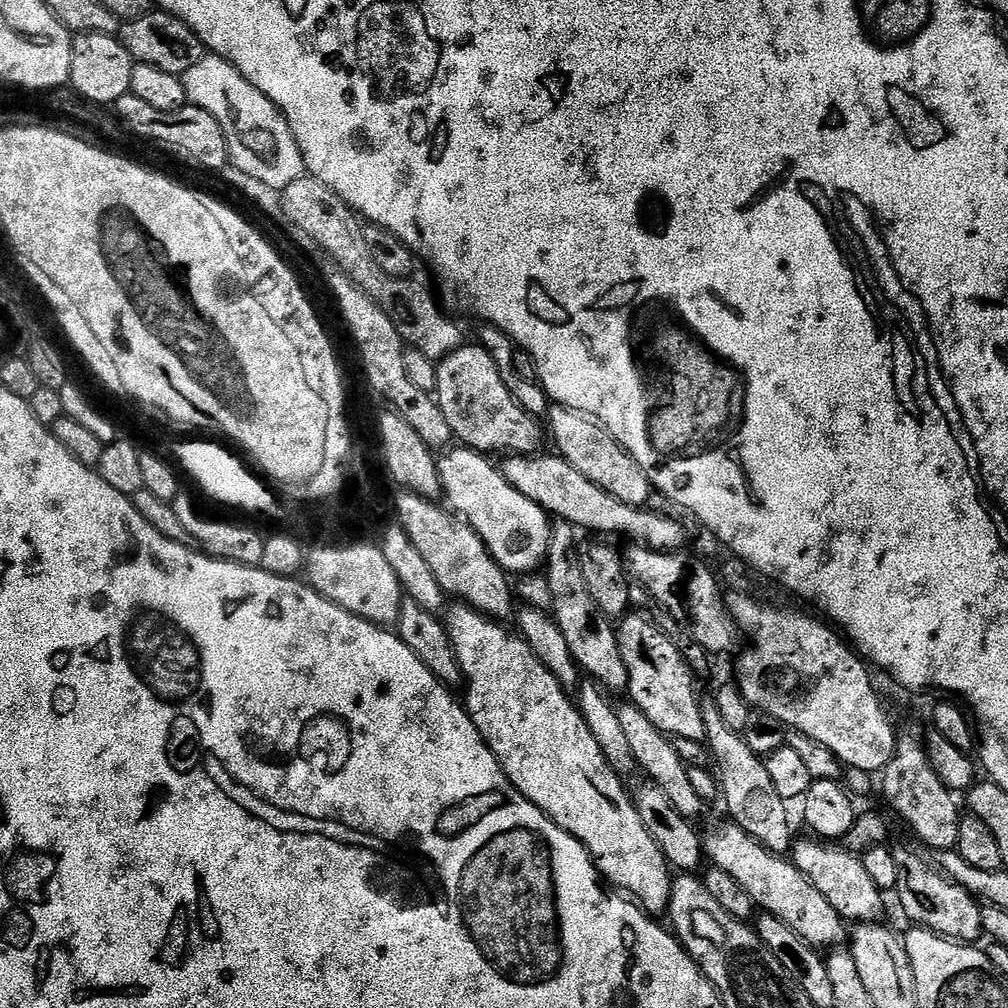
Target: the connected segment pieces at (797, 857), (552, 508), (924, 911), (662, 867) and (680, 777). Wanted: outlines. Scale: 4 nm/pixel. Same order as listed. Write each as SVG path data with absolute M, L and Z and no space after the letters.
M819 838L807 839L797 839L793 843L790 859L814 886L814 890L818 890L818 894L822 894L822 898L826 898L826 902L830 902L834 910L838 910L838 914L845 922L879 921L880 915L884 912L885 897L880 888L874 886L863 859L855 851L839 843L825 842Z
M536 454L530 456L509 455L502 471L506 482L518 490L518 494L526 494L530 502L547 512L549 517L557 521L572 525L577 530L585 528L588 532L605 532L608 536L629 536L629 541L645 548L652 548L655 552L679 553L686 539L682 525L668 520L665 516L649 510L647 507L634 508L618 502L610 494L594 486L588 478L578 474L570 462L563 460L559 454L544 456Z
M896 846L892 848L892 853L898 862L898 882L894 896L900 899L901 910L912 919L913 925L929 928L945 940L955 940L961 944L971 945L976 939L981 939L984 927L981 905L976 897L948 879L935 863L927 864L910 849Z
M460 602L456 606L447 609L446 627L468 688L468 717L474 722L481 738L488 743L508 781L517 792L534 802L534 806L541 808L559 828L582 842L584 849L595 860L601 877L613 889L627 894L653 918L667 913L674 879L668 859L662 850L658 850L658 842L650 838L646 826L642 826L633 797L624 789L625 781L608 765L602 750L598 750L598 742L594 742L594 734L590 734L573 697L571 700L568 697L571 695L556 675L538 662L534 650L530 650L523 636L511 627L503 628L503 623L477 612L466 603Z
M631 702L619 705L618 722L626 734L630 754L634 754L639 771L641 773L644 771L652 779L649 781L655 787L662 789L666 798L670 798L672 808L678 810L678 814L682 814L687 820L699 821L699 816L706 808L706 801L698 798L698 793L690 782L689 765L685 764L684 759L678 754L675 743L665 735L661 728L654 726L654 722L650 722L650 718L646 718L646 714L642 714L642 710L638 710L636 704Z

